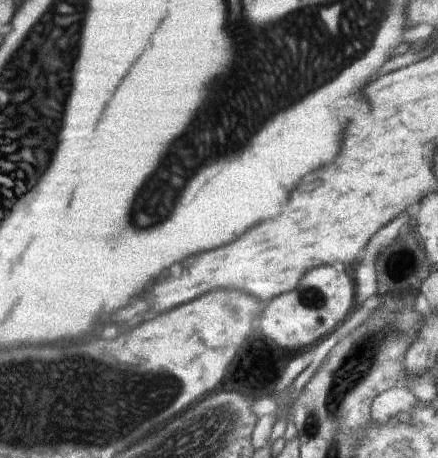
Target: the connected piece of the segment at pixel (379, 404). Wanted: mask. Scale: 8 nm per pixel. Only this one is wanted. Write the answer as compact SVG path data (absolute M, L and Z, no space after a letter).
M400 384L377 395L371 404L370 414L372 420L379 427L383 427L391 417L399 413L411 415L417 402L418 399L414 393Z

